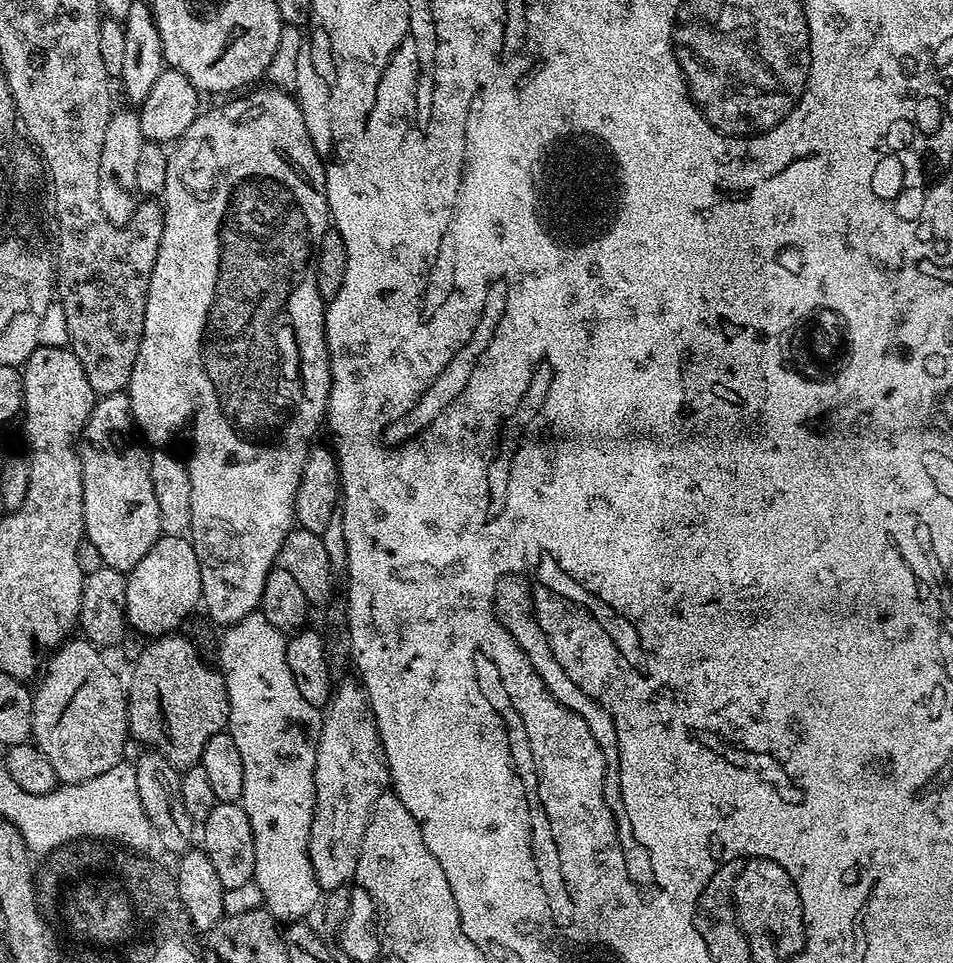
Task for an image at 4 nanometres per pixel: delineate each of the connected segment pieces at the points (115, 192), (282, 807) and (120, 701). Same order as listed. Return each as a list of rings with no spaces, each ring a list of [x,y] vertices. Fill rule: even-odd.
[[[117,107],[102,138],[102,162],[98,162],[98,206],[112,224],[123,226],[134,218],[138,203],[138,162],[142,158],[142,146],[146,143],[140,125],[139,111],[131,107]]]
[[[254,611],[237,624],[225,627],[223,632],[218,668],[226,682],[228,695],[226,730],[234,738],[234,746],[238,746],[238,754],[242,754],[242,803],[246,818],[250,818],[250,830],[254,834],[254,888],[260,891],[260,896],[264,899],[263,907],[277,921],[300,922],[322,900],[322,889],[314,878],[308,853],[310,826],[316,805],[314,754],[322,712],[321,709],[310,706],[306,698],[302,698],[294,682],[294,674],[290,674],[285,633],[270,626],[263,612]]]
[[[69,639],[51,653],[39,677],[40,685],[32,692],[30,740],[46,754],[46,762],[54,766],[61,785],[84,784],[90,778],[98,778],[98,774],[106,774],[106,770],[121,763],[124,743],[130,740],[125,681],[112,673],[100,652],[88,640]]]

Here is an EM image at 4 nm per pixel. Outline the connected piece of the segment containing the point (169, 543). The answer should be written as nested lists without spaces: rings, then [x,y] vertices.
[[[165,536],[150,546],[146,558],[126,576],[126,624],[145,638],[175,633],[176,628],[201,603],[202,574],[198,554],[188,536]]]

